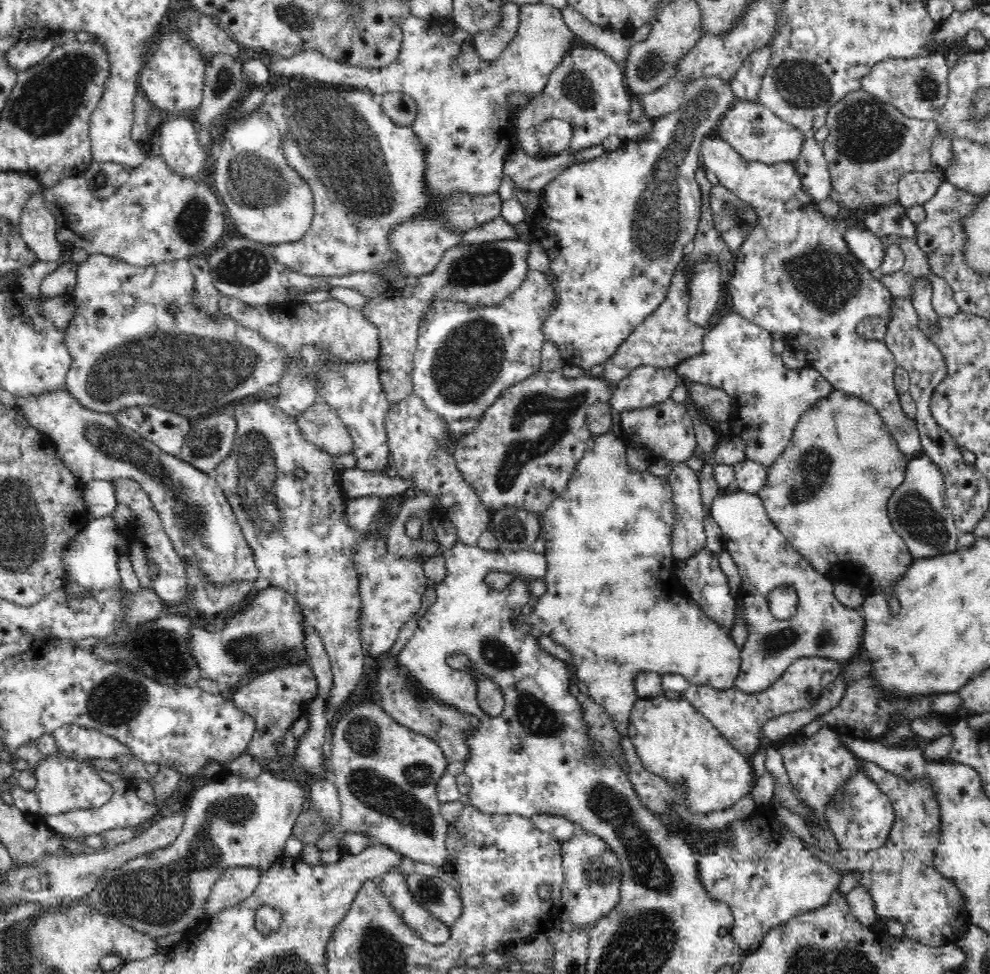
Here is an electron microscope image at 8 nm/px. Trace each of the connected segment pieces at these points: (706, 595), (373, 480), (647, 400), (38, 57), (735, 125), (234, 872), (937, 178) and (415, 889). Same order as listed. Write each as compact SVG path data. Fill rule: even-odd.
M704 548L692 558L678 561L675 573L688 597L696 601L712 620L718 621L726 629L731 629L735 621L737 599L730 595L730 584L726 574L720 569L718 557L718 554Z
M358 467L340 472L340 482L348 499L372 495L382 500L390 495L404 494L407 489L416 487L413 480L389 477L383 472L368 472Z
M639 366L617 384L610 407L622 413L664 402L671 398L678 379L674 368Z
M33 38L29 41L18 41L8 52L6 61L16 72L29 69L30 66L42 62L54 49L54 38Z
M736 100L726 114L723 114L717 127L716 134L750 162L794 163L801 153L804 142L804 135L800 130L784 122L758 101Z
M234 867L226 869L214 884L205 904L205 916L210 919L214 914L228 910L232 906L246 900L256 890L260 880L260 869L256 867Z
M938 170L908 172L899 180L899 203L906 210L914 204L923 205L936 194L938 187L946 180L945 173Z
M408 873L405 879L414 900L451 928L463 909L458 891L439 877Z

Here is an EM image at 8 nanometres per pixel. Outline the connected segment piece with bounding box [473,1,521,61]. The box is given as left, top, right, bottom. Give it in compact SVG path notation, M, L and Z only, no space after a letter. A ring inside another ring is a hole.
M507 1L500 8L502 19L495 29L480 31L473 36L473 45L478 55L484 61L496 60L496 57L505 49L505 46L516 34L520 19L520 8L518 4Z

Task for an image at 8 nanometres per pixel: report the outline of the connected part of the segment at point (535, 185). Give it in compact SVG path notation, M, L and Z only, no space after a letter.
M510 135L513 138L513 146L506 156L503 173L507 174L512 182L515 182L515 188L521 188L526 192L540 193L565 168L576 163L594 160L605 151L605 148L598 144L576 150L576 152L566 150L557 155L537 158L526 154L519 147L515 135Z

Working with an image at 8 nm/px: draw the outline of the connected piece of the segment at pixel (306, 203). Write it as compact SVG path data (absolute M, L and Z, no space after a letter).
M256 110L231 125L220 143L214 186L230 213L232 233L272 246L304 238L315 212L313 192L288 164L278 125L265 112Z

